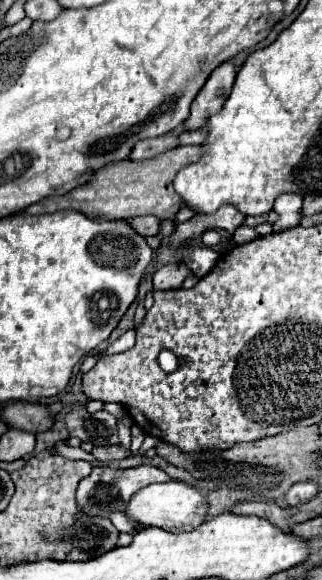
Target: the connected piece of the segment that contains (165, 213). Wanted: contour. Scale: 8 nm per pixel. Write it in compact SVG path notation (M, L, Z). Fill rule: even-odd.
M177 146L169 152L149 158L149 160L115 162L115 164L109 164L103 170L95 172L91 182L67 192L65 196L43 198L41 202L29 206L25 212L47 214L47 212L71 208L71 210L85 214L91 220L129 220L135 216L153 214L161 220L173 222L175 214L185 206L173 188L175 172L179 172L179 168L185 168L187 164L193 164L195 160L199 160L199 154L203 156L203 148L199 148L199 146Z

